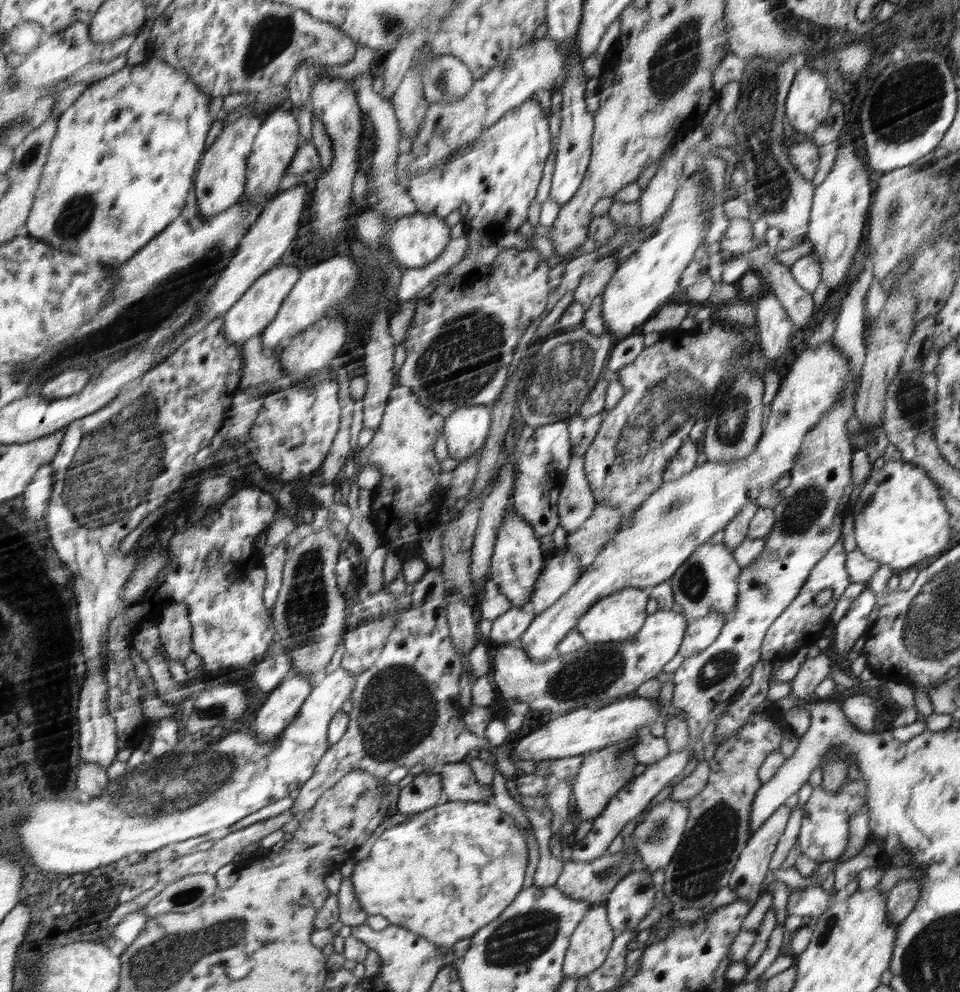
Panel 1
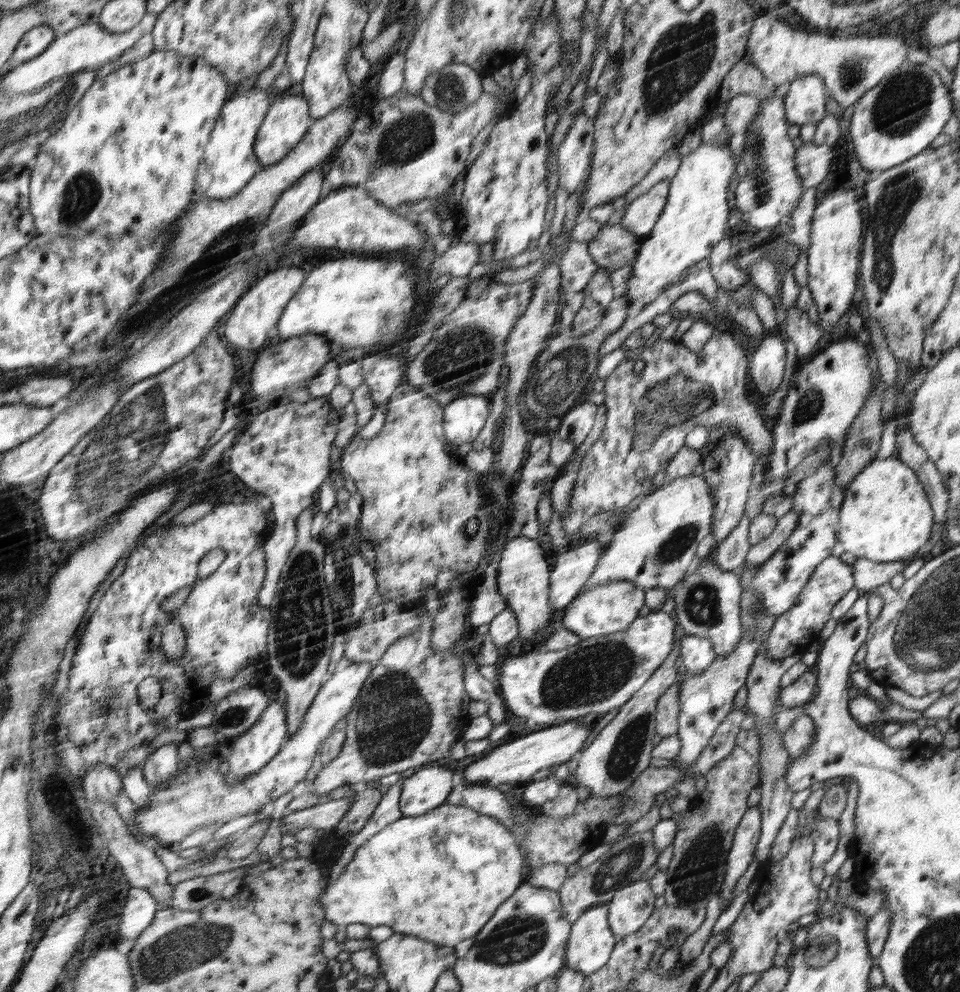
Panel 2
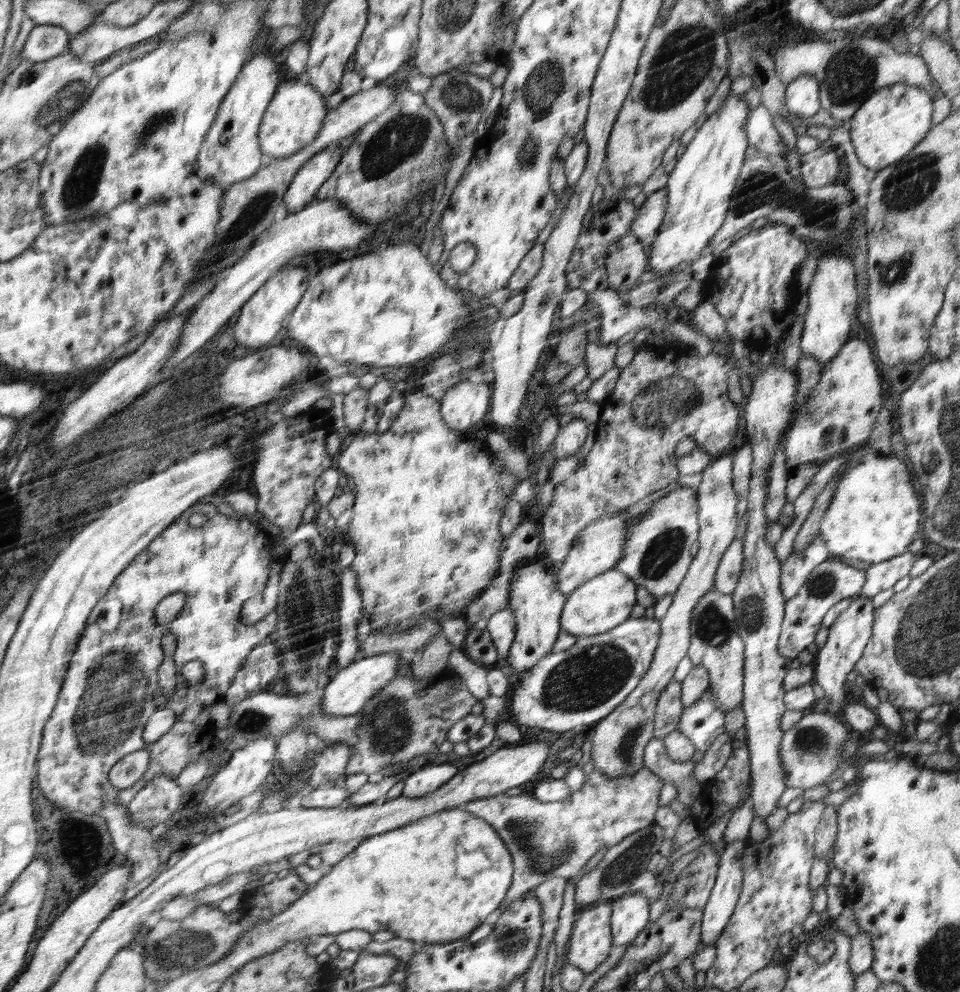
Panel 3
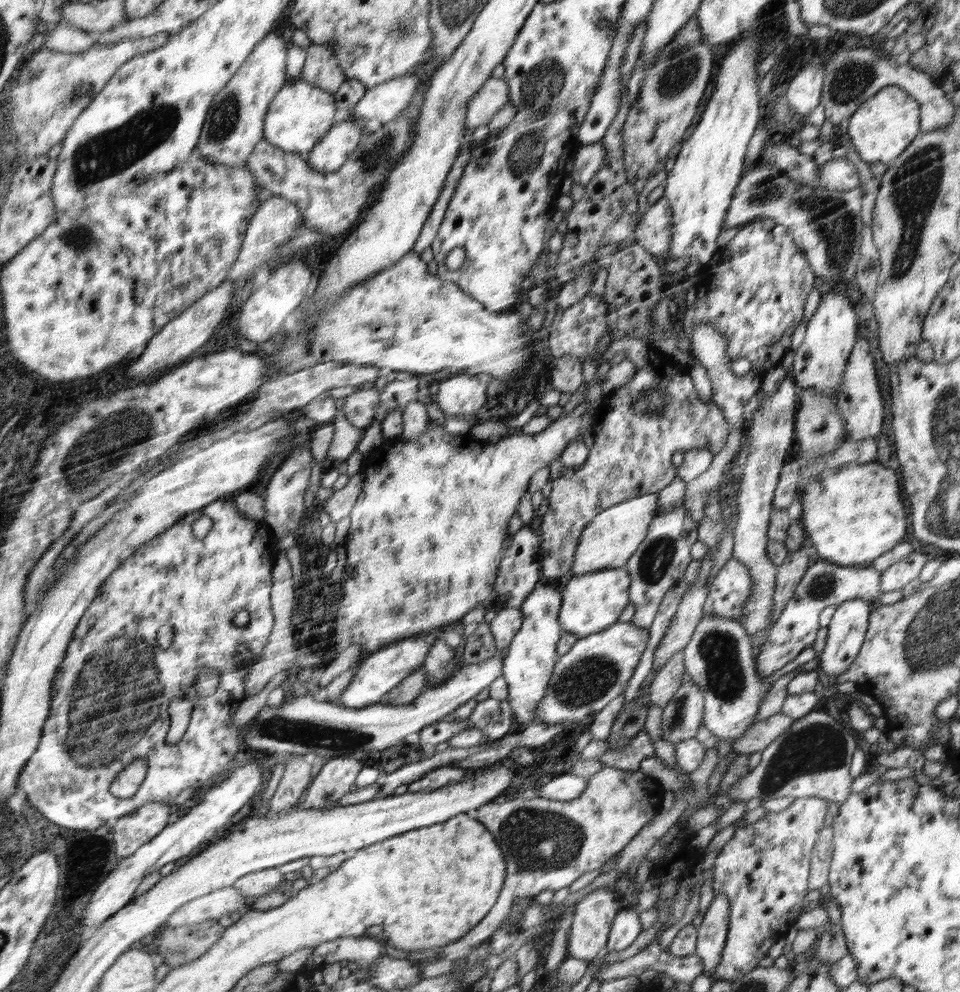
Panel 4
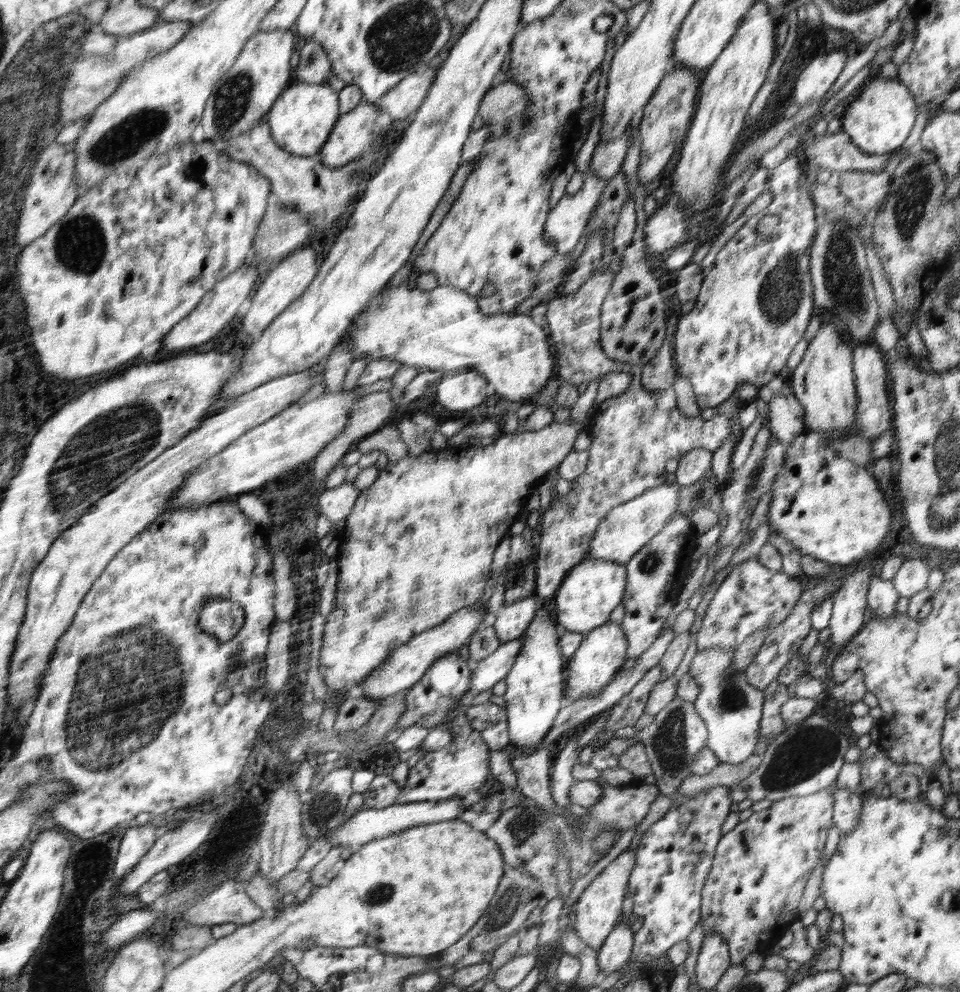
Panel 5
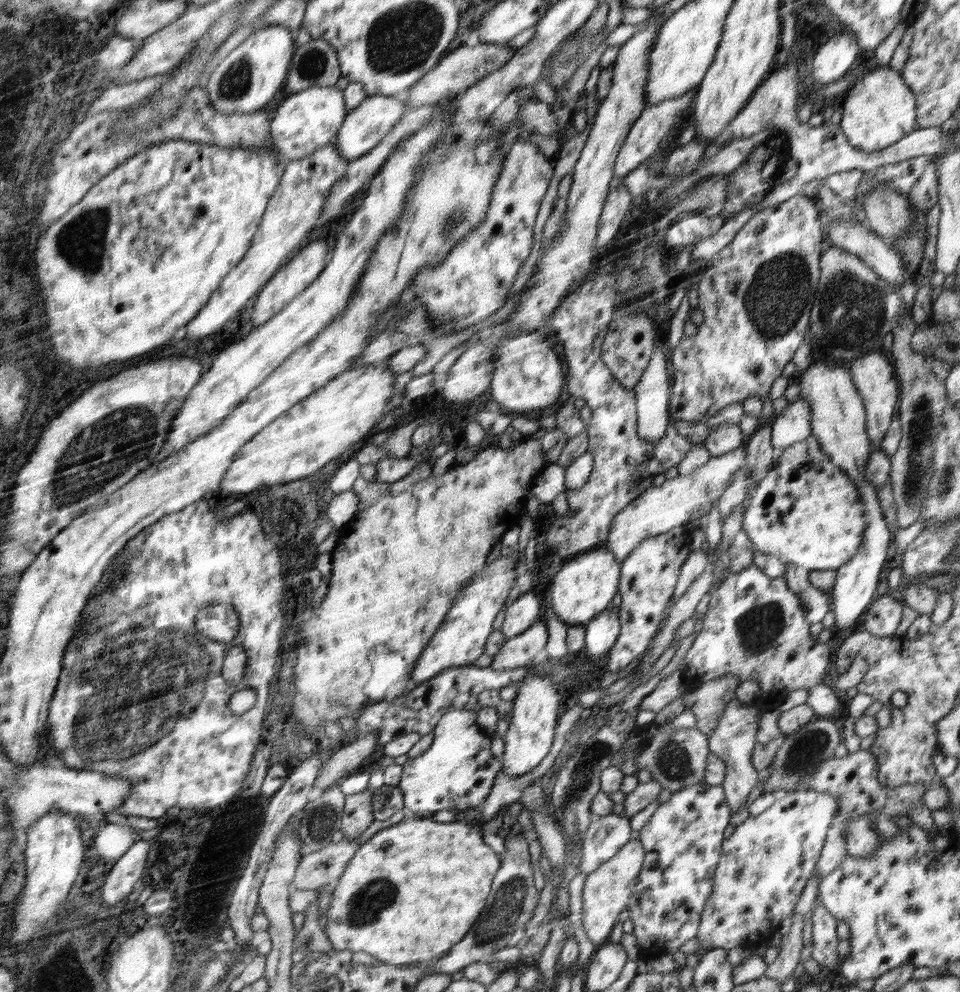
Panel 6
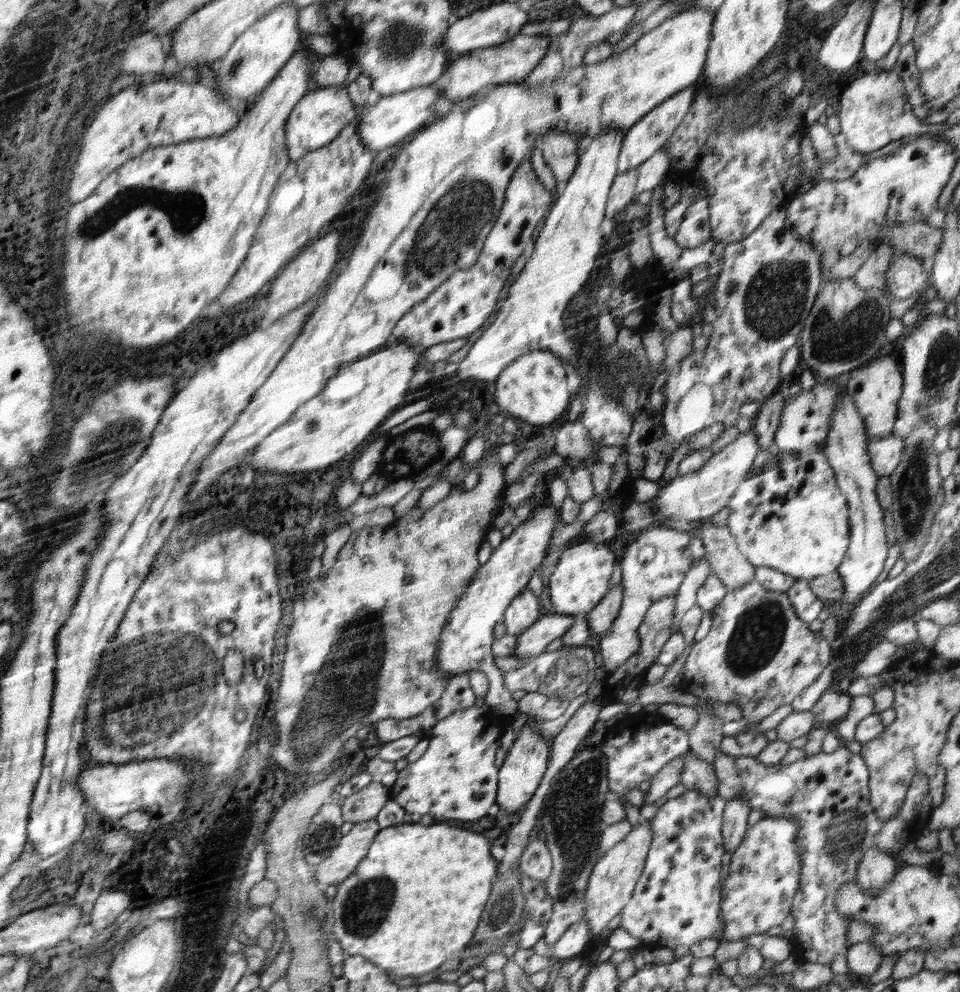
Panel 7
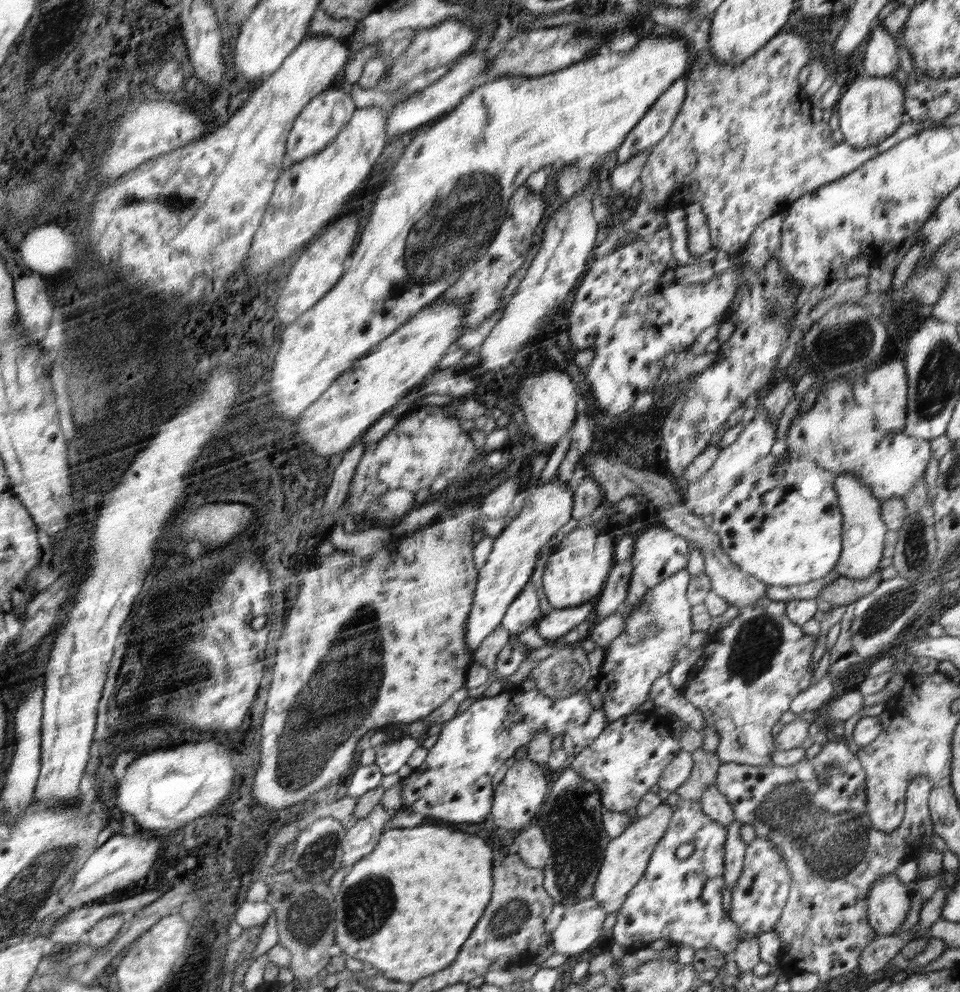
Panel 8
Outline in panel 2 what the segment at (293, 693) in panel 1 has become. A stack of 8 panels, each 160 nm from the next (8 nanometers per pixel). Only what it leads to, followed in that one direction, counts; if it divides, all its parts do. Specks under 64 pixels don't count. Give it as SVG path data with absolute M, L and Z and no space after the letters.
M281 694L281 698L271 701L270 706L261 714L250 731L246 731L234 740L233 752L230 754L225 768L227 784L237 784L237 782L245 780L247 776L259 772L279 754L282 742L286 738L286 722L288 722L286 706Z

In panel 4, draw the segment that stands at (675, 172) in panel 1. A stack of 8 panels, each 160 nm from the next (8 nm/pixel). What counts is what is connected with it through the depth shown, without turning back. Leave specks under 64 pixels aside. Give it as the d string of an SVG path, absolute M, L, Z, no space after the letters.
M663 196L644 213L634 229L632 240L648 254L653 254L656 258L664 257L673 233L672 213L668 199Z

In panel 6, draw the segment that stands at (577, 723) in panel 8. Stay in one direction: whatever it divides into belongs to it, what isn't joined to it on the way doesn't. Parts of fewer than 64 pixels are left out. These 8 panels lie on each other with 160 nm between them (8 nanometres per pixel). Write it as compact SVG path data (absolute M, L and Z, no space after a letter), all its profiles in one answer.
M477 708L451 710L440 717L433 731L432 744L420 756L403 764L403 773L397 785L403 794L404 808L419 818L439 810L466 812L479 809L495 785L494 779L501 770L501 759L492 754L491 736L478 726L476 720Z

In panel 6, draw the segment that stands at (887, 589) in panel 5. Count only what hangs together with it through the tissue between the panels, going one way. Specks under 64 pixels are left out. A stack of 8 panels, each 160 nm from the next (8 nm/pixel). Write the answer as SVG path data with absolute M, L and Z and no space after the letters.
M884 593L872 603L871 609L865 615L862 628L876 636L893 636L902 620L903 607L900 601Z

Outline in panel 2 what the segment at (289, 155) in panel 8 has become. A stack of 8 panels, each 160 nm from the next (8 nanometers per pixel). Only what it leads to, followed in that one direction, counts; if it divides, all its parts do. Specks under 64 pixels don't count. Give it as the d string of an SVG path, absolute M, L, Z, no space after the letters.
M298 88L288 90L287 93L278 96L276 102L272 102L271 110L268 110L267 118L264 120L262 128L259 129L255 141L255 154L261 168L282 161L306 136L306 130L309 130L308 122L310 122L308 102L299 93Z

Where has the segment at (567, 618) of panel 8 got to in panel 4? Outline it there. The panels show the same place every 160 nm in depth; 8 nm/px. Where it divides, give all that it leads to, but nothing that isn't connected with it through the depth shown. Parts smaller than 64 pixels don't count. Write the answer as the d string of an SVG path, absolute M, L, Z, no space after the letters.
M497 650L494 656L480 664L454 670L444 684L428 687L412 702L400 706L375 703L353 709L310 694L284 701L276 707L266 704L260 714L242 728L245 743L249 749L268 752L272 757L315 752L330 759L335 756L359 756L366 750L386 750L402 742L409 734L439 722L467 700L476 698L480 691L486 690L502 674L505 655L506 650Z

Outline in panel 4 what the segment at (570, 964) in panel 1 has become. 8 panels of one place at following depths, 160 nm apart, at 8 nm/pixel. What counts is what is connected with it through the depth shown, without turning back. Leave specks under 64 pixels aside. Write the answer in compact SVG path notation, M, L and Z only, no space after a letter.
M602 888L586 895L575 907L567 956L590 963L605 951L610 940L610 926L618 912L616 900Z

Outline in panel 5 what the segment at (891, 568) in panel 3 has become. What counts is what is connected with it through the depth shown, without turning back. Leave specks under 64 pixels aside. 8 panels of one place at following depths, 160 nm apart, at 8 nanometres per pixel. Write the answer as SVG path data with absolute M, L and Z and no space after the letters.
M905 559L891 582L899 596L910 599L914 594L928 588L926 583L930 582L933 576L933 572L928 570L924 560Z

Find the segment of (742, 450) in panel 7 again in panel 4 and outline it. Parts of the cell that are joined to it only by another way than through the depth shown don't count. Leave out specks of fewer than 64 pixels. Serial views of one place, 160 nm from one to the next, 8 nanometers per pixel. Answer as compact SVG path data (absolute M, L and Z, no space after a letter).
M645 494L604 510L587 526L587 529L583 530L575 562L568 575L580 577L604 568L624 567L647 535L652 518L659 514L657 508L658 494Z

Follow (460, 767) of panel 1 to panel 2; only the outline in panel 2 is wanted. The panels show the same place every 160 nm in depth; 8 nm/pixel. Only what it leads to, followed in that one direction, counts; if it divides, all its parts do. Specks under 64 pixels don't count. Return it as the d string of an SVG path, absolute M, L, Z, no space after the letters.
M747 704L740 709L733 710L722 725L716 729L711 742L703 753L700 754L698 760L687 769L680 770L674 767L649 767L639 774L638 780L619 795L609 797L588 797L584 802L579 802L576 806L575 813L563 821L554 820L544 815L540 809L540 814L534 814L522 800L518 800L518 806L512 808L506 795L497 788L492 788L484 784L467 784L464 779L458 778L456 788L453 789L451 796L448 797L448 803L454 806L462 805L471 807L480 814L486 814L503 822L508 830L512 830L512 834L516 836L526 836L522 840L524 849L524 858L527 858L528 868L538 868L544 864L552 864L552 862L570 866L574 862L578 862L580 857L586 852L590 852L592 848L596 848L602 843L603 833L610 824L625 824L628 827L638 822L652 806L654 806L654 798L661 792L665 792L672 788L678 782L690 780L697 775L705 776L705 774L716 766L726 755L732 752L735 745L736 737L740 730L742 721L748 716Z

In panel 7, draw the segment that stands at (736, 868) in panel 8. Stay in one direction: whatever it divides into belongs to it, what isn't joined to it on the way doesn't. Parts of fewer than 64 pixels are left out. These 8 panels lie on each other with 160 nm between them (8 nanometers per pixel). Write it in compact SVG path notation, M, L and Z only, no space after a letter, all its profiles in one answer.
M743 796L731 798L727 800L726 809L724 813L724 824L722 826L722 833L724 835L724 846L727 847L728 854L734 854L735 850L739 848L745 834L747 834L747 818L750 814L751 806Z

